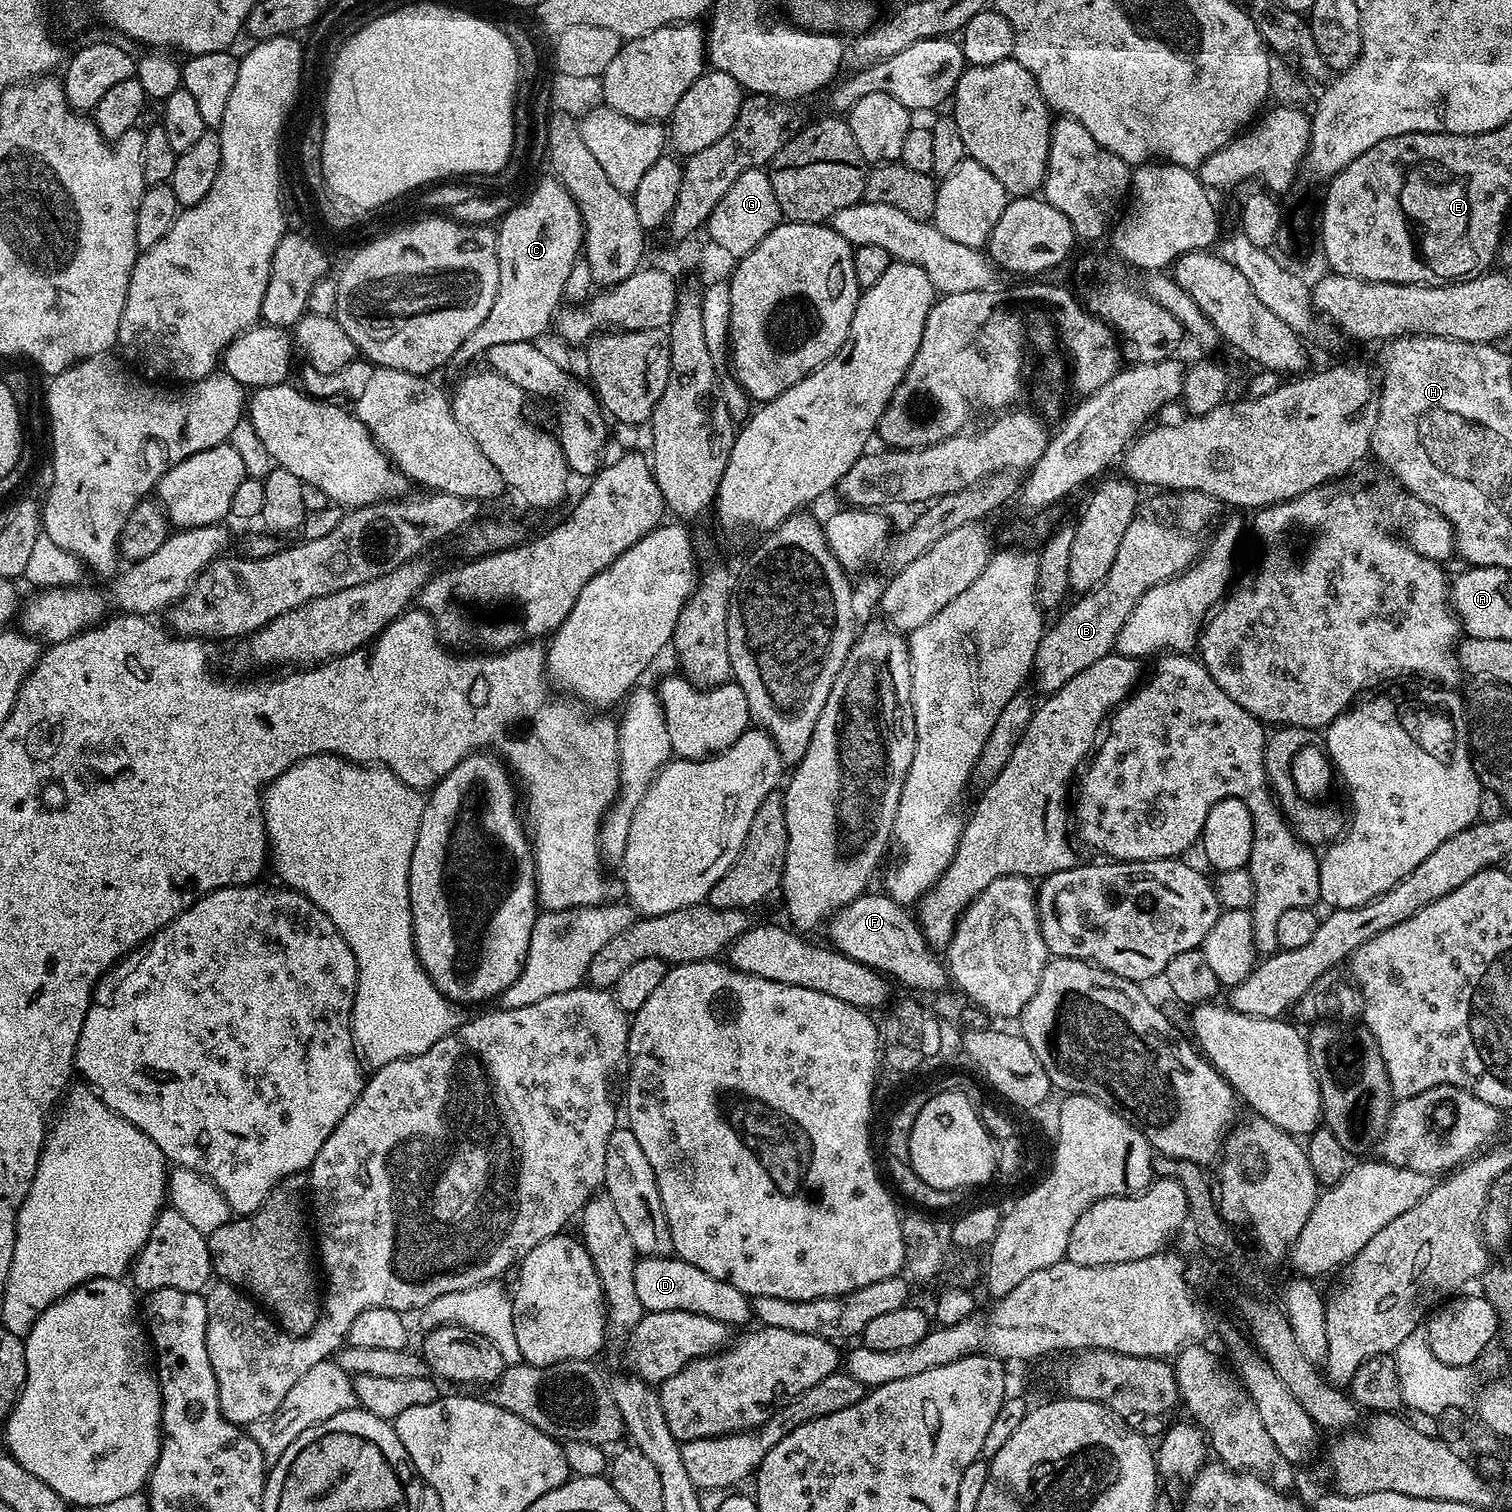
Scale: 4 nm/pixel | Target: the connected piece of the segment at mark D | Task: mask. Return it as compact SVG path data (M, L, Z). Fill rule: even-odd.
M646 1256L636 1261L634 1270L634 1287L638 1289L638 1302L642 1302L645 1313L656 1311L690 1311L694 1314L705 1315L707 1318L717 1319L727 1326L744 1324L753 1319L753 1309L749 1297L742 1294L742 1290L734 1290L726 1282L718 1278L710 1278L706 1270L698 1270L698 1266L690 1266L690 1262L671 1256Z

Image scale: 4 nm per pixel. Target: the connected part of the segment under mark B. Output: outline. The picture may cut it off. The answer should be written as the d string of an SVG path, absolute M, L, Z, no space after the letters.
M1136 515L1130 526L1126 526L1126 534L1122 534L1114 566L1110 566L1103 582L1092 591L1083 593L1077 604L1069 603L1059 613L1060 621L1053 628L1051 625L1040 639L1034 681L1041 688L1041 693L1058 691L1070 682L1070 678L1074 678L1074 674L1078 674L1078 670L1086 670L1086 666L1098 662L1098 658L1109 655L1117 647L1126 618L1130 618L1134 606L1138 606L1138 598L1142 598L1146 590L1173 580L1196 563L1196 540L1195 535L1181 530L1175 523L1167 524L1156 516Z

